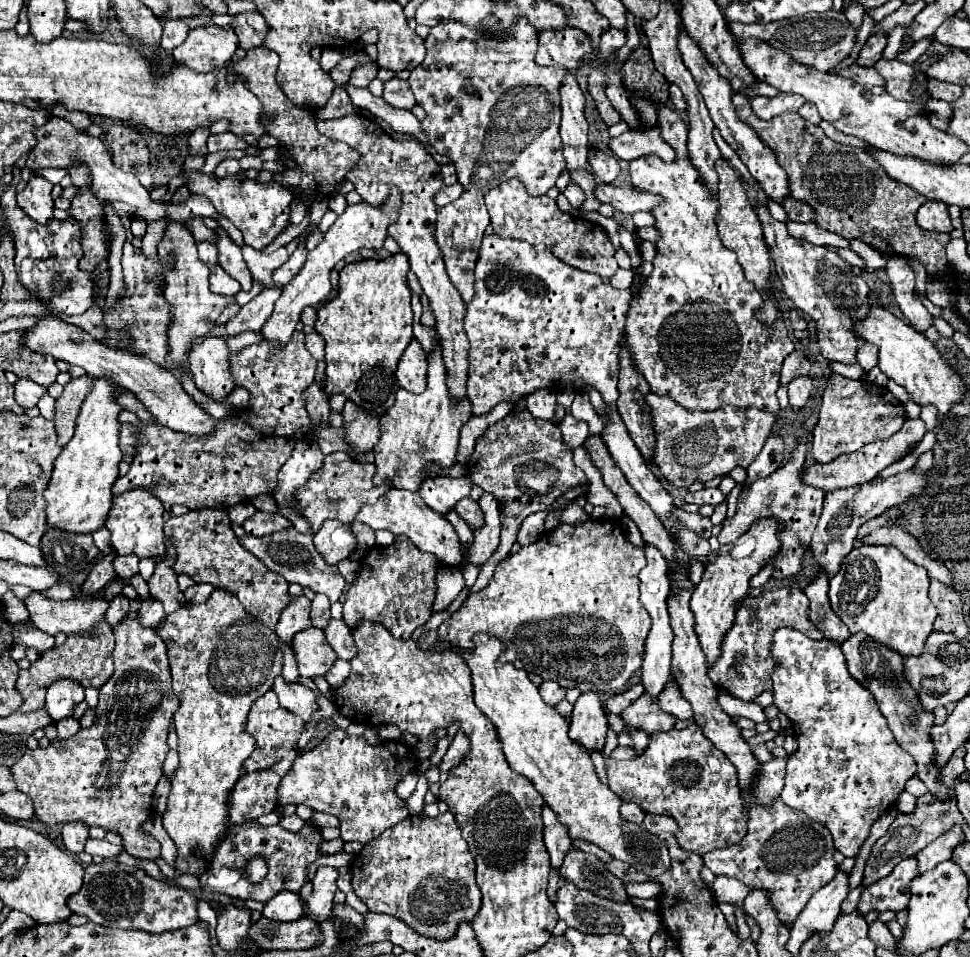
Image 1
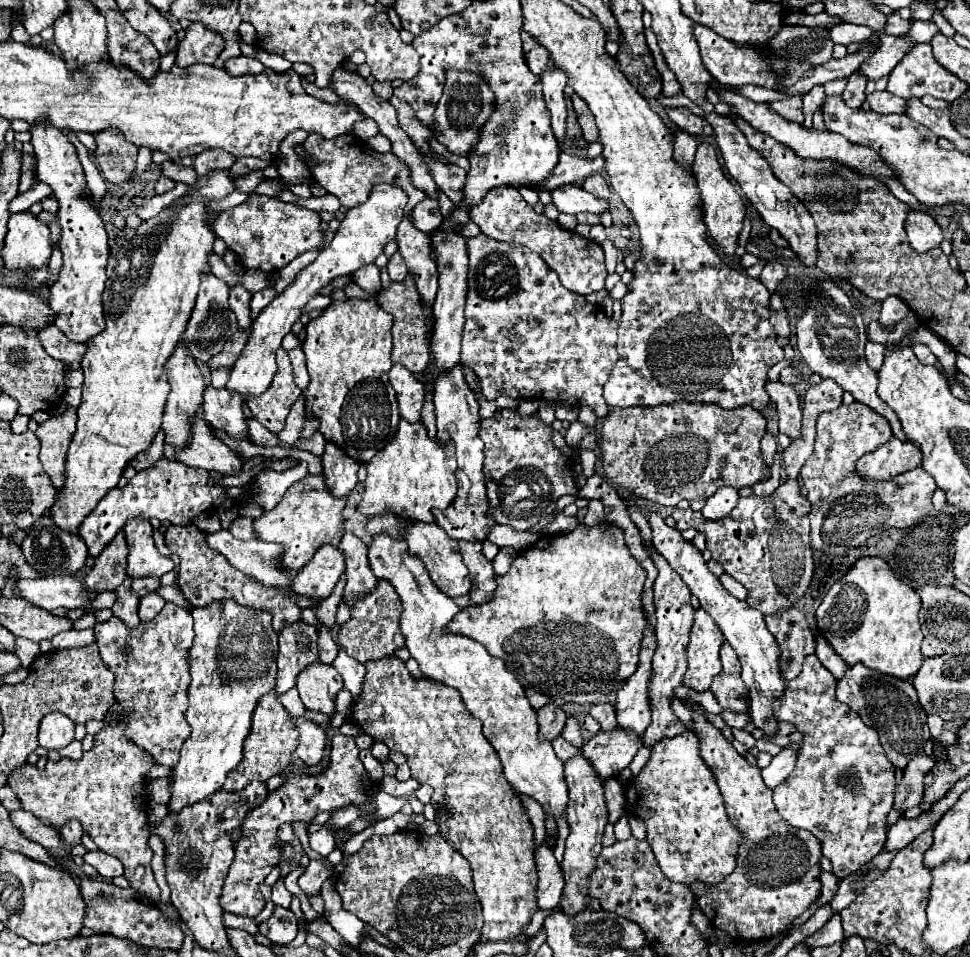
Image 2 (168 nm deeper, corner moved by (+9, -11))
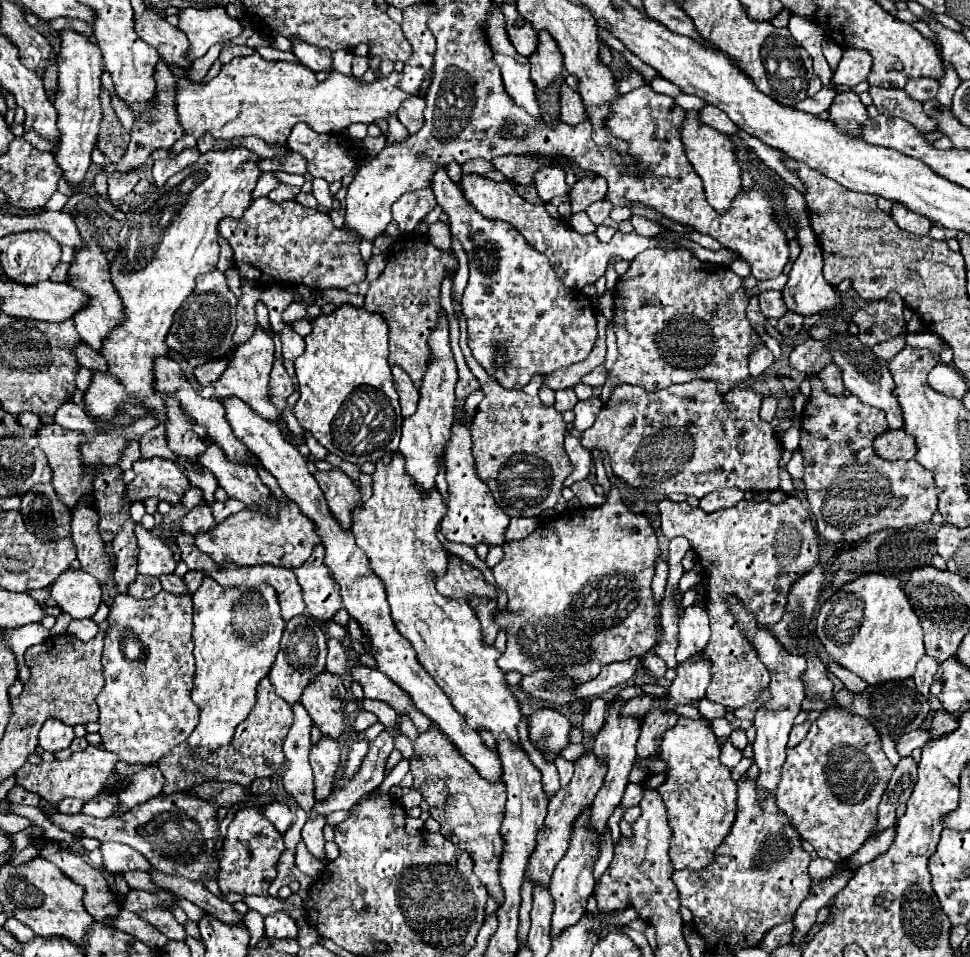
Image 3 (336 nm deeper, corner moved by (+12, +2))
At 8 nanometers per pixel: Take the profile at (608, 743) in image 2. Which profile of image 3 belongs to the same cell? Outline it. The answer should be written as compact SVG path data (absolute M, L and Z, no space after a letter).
M592 752L584 754L580 760L574 762L574 776L572 782L568 786L562 786L548 804L548 816L544 820L544 828L538 832L538 844L536 850L530 856L530 862L526 866L526 878L532 884L540 884L540 886L548 886L552 872L556 868L556 864L560 862L560 858L566 854L568 850L568 842L572 836L572 822L586 810L590 808L596 792L600 790L602 782L604 782L604 772L606 768L600 766L600 762L596 760L596 756Z

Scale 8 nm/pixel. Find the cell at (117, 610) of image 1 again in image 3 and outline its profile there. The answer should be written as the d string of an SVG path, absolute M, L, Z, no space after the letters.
M160 592L150 600L136 600L118 594L110 614L108 632L104 638L102 668L106 686L98 694L100 706L100 736L108 752L114 752L126 764L154 764L174 746L184 742L196 728L200 718L198 706L192 702L190 692L194 686L194 642L192 642L192 598Z

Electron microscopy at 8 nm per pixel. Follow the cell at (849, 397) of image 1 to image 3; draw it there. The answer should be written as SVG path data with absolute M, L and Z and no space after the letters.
M808 376L812 394L800 414L800 452L804 456L804 484L806 500L816 518L816 528L822 538L828 542L854 544L864 540L868 534L886 528L914 528L922 522L928 522L938 510L938 490L934 486L932 472L922 468L918 462L910 464L892 464L874 452L874 438L888 430L886 414L878 408L872 408L852 394L830 396L824 390L824 384L818 378Z

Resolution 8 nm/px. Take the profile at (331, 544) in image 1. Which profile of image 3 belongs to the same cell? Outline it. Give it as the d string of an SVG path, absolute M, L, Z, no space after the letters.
M318 544L312 556L294 570L298 584L304 592L304 604L308 614L320 624L328 624L334 620L334 614L342 610L340 594L336 582L330 578L330 572L324 564L324 546Z

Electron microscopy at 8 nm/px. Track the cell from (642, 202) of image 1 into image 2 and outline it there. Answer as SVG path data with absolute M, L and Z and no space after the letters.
M563 185L553 191L553 203L561 213L593 213L603 215L611 211L607 199L599 199L579 185Z

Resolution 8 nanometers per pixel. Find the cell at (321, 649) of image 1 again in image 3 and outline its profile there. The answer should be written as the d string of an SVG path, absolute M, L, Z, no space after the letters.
M322 672L314 678L312 684L302 694L302 704L312 718L312 724L318 726L322 736L330 736L338 740L348 730L350 720L342 710L342 702L346 698L346 688L342 678Z

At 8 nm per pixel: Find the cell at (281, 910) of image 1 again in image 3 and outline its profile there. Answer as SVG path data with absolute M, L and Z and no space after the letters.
M278 912L274 916L268 916L264 920L264 924L266 924L266 936L268 938L278 938L278 940L282 940L282 938L286 938L286 940L298 938L296 922L286 912Z

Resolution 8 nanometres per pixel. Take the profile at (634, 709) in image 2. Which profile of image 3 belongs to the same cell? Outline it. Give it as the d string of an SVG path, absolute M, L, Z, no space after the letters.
M616 700L610 710L608 710L608 720L606 724L602 726L602 730L598 732L596 736L596 742L594 742L594 754L596 758L608 766L608 772L604 776L604 784L602 788L598 790L590 810L592 810L592 818L588 818L588 822L592 822L592 830L596 830L596 836L602 838L606 828L608 828L608 818L612 816L614 808L620 804L622 796L624 796L624 790L628 786L628 774L634 766L634 760L636 760L636 740L638 740L638 734L640 734L640 722L636 718L622 718L620 716L620 708L622 708L624 700Z

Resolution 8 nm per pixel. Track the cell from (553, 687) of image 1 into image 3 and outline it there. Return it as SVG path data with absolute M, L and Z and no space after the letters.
M540 710L528 718L530 742L544 754L548 762L554 762L570 742L572 722L556 710Z

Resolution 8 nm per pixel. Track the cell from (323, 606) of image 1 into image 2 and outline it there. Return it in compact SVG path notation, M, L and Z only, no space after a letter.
M323 623L317 629L317 647L319 647L319 659L323 663L331 663L335 659L337 643L333 639L333 631L327 625L323 625Z

